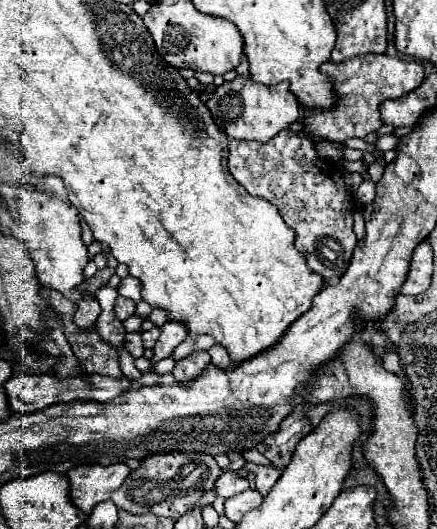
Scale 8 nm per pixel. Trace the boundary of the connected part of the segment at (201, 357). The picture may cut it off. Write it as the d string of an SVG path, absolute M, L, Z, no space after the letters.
M195 351L195 355L187 355L187 359L175 361L173 377L177 381L191 381L205 369L205 365L209 361L211 361L211 357L207 351Z

